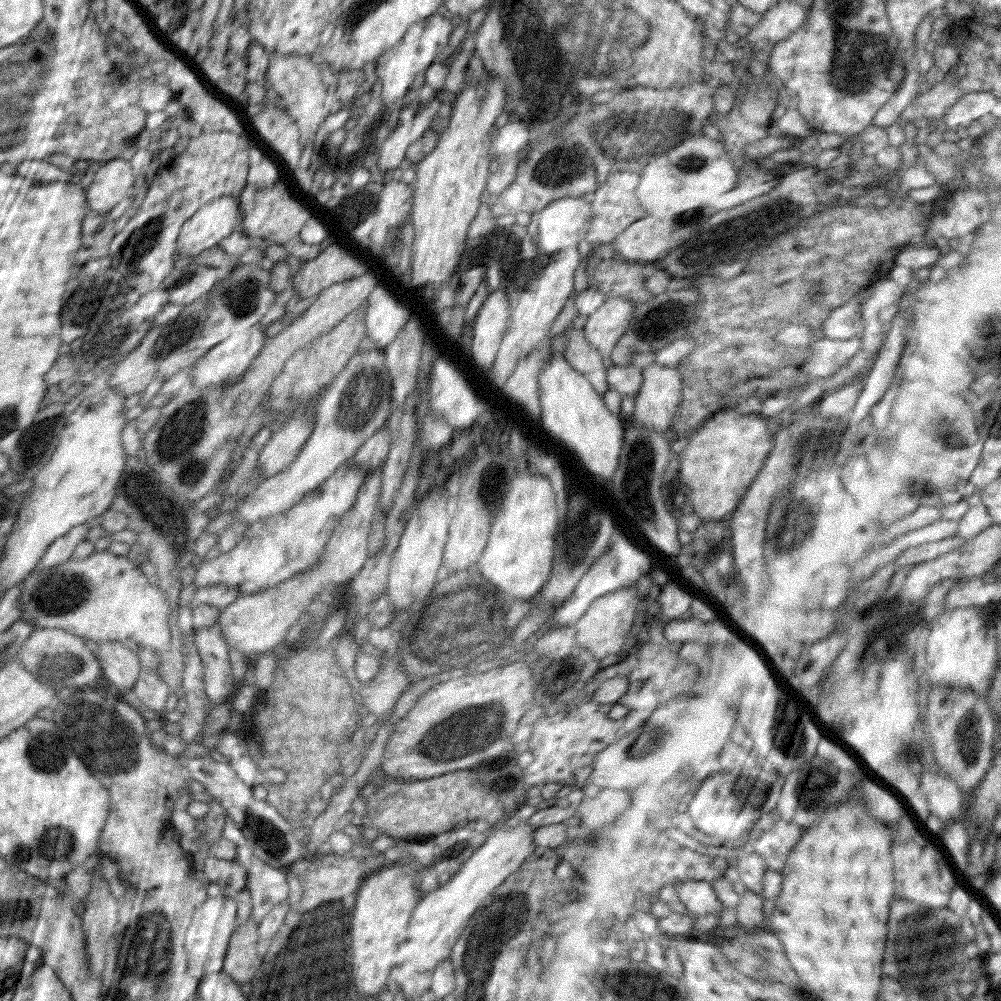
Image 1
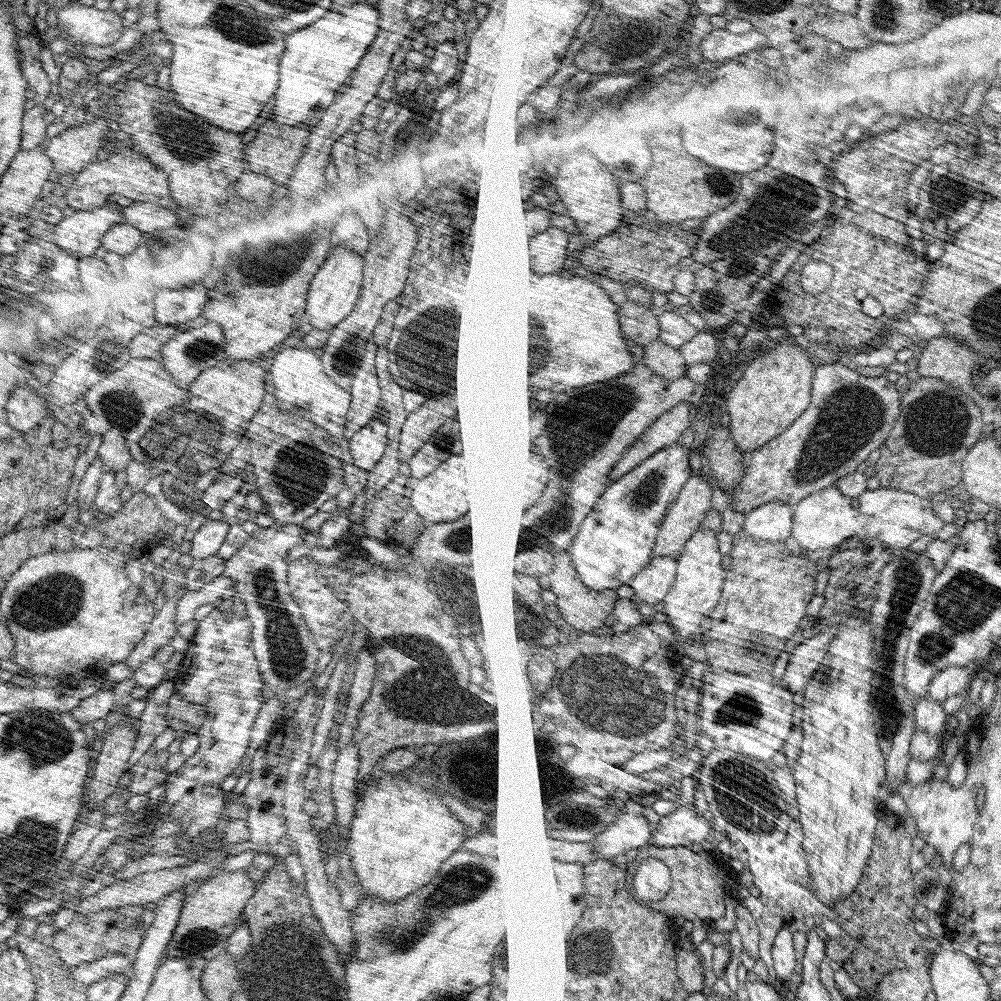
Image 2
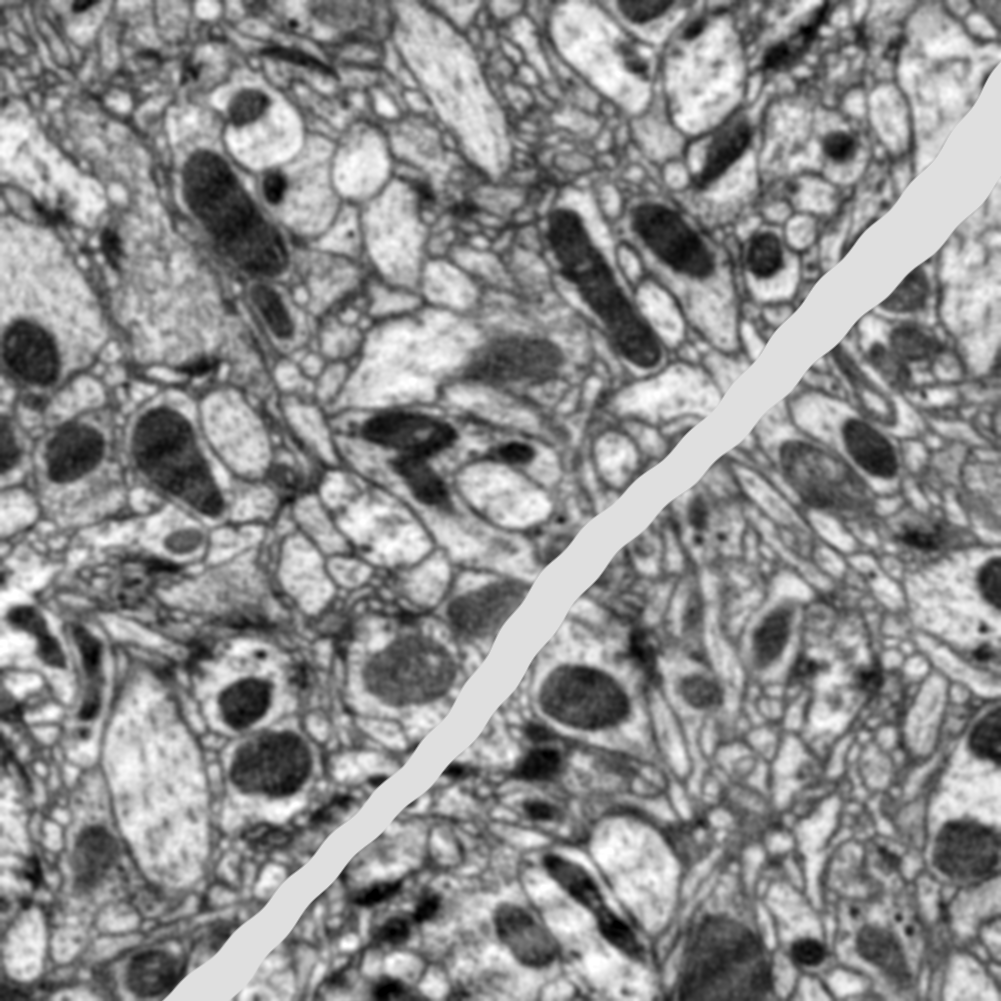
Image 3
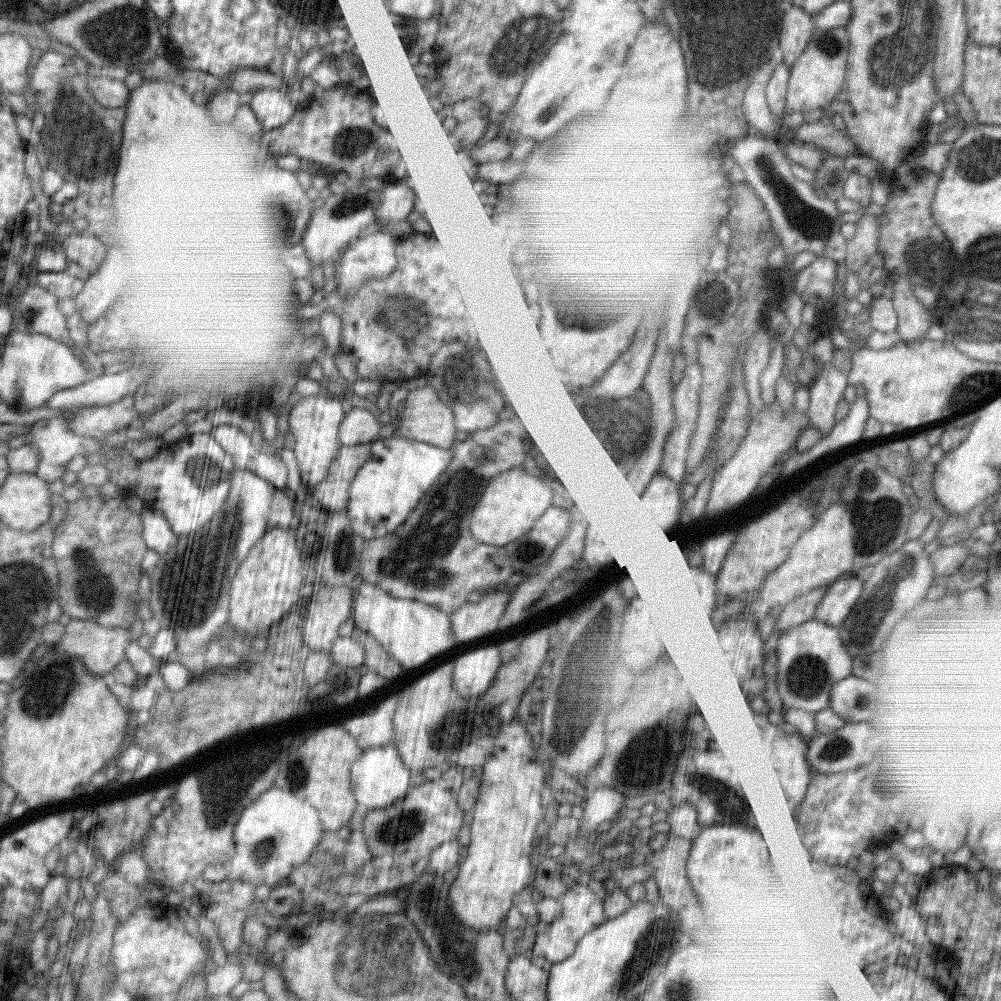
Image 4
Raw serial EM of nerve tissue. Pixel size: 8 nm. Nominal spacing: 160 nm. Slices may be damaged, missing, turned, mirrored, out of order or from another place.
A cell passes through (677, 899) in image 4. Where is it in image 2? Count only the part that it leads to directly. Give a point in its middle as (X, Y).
(275, 150)

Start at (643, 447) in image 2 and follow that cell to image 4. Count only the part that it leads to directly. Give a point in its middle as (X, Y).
(328, 606)

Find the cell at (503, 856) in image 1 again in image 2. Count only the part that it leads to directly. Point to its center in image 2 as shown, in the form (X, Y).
(418, 955)

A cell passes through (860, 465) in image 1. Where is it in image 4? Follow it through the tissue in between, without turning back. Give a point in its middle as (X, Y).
(156, 530)

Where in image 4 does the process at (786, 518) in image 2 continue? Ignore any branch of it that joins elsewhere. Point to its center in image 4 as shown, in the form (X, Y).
(245, 455)

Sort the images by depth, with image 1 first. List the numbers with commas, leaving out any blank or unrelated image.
1, 4, 3, 2

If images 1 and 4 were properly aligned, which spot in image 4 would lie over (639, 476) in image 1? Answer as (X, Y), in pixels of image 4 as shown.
(344, 572)

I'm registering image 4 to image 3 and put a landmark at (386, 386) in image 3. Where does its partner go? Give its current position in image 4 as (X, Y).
(424, 628)

